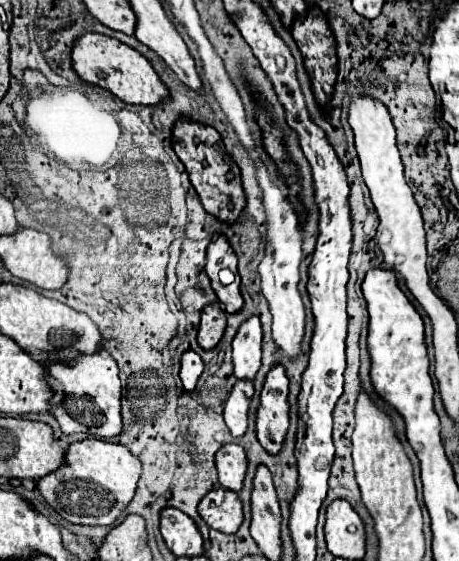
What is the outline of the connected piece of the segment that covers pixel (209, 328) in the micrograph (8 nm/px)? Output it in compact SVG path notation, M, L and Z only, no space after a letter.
M218 303L204 307L200 327L198 327L198 343L202 349L210 351L218 345L226 329L226 313L218 307Z

